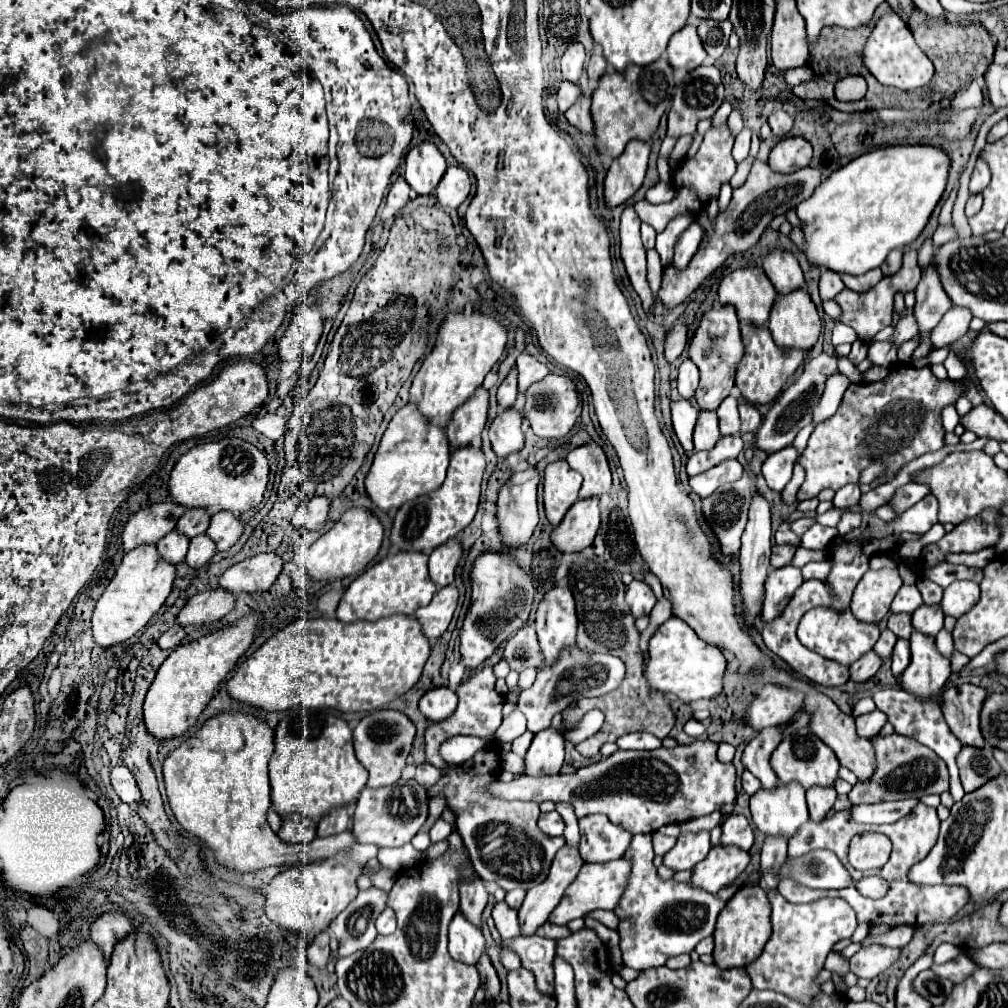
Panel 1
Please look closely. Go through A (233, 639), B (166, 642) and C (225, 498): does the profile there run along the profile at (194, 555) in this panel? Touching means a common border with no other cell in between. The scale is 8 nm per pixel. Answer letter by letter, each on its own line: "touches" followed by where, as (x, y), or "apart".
A: apart
B: apart
C: apart

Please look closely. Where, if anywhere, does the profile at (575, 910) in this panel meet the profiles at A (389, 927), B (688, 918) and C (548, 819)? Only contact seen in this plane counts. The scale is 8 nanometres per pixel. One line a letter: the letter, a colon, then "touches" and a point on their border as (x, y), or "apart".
A: apart
B: touches (626, 880)
C: apart

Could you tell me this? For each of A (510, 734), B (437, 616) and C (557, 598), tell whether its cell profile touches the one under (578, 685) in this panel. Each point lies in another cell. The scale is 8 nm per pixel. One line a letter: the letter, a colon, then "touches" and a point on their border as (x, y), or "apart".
A: touches (525, 717)
B: apart
C: touches (558, 655)

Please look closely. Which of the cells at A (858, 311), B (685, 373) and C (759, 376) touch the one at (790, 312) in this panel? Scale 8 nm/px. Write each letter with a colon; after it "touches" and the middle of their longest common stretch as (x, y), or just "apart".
A: apart
B: apart
C: touches (780, 346)

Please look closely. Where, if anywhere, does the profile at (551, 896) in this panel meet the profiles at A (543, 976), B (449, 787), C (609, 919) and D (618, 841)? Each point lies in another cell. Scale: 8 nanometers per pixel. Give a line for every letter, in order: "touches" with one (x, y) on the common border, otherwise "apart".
A: touches (527, 936)
B: touches (549, 869)
C: apart
D: touches (580, 856)

